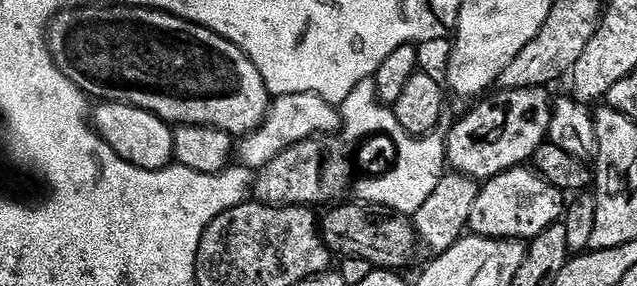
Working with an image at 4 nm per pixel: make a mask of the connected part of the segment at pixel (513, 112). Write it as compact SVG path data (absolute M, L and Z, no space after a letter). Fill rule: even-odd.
M539 87L536 89L504 89L483 96L475 104L479 104L475 109L468 110L463 117L461 114L449 129L446 138L446 160L449 168L464 173L467 177L489 179L509 169L525 166L548 137L552 97L546 93L549 92Z

